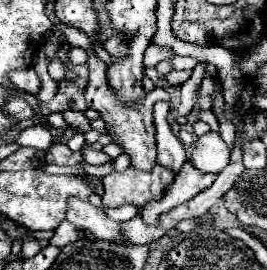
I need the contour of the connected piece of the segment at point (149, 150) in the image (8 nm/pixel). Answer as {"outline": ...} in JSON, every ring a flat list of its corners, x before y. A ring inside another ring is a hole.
{"outline":[[60,22,60,28,66,34,68,41,72,46,81,47,88,52,87,64,90,66,90,80,88,80,88,88,84,92,88,106,92,106,94,110,100,112,100,118,106,122,106,132,112,134,112,142,118,144,128,156,130,156,130,164,138,170,150,172,156,164,156,128,154,128,154,116,152,116,152,106,158,100,166,100,170,102,170,94,164,88,156,88,150,94,146,94,146,100,142,100,142,108,118,108,118,100,114,100,114,92,110,92,108,80,106,80,106,68,102,68,102,64,98,64,98,56,92,50,92,42,79,30,66,26]]}

